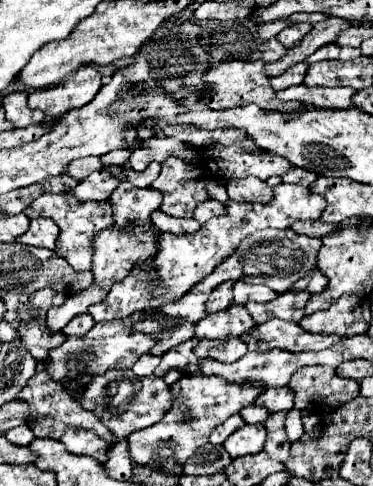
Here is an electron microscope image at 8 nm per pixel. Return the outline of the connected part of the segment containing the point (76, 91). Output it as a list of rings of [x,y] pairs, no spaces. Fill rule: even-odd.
[[[86,65],[72,73],[72,79],[64,83],[32,91],[28,95],[28,105],[30,109],[40,109],[48,119],[56,119],[72,109],[90,103],[100,87],[102,75],[94,67]]]

